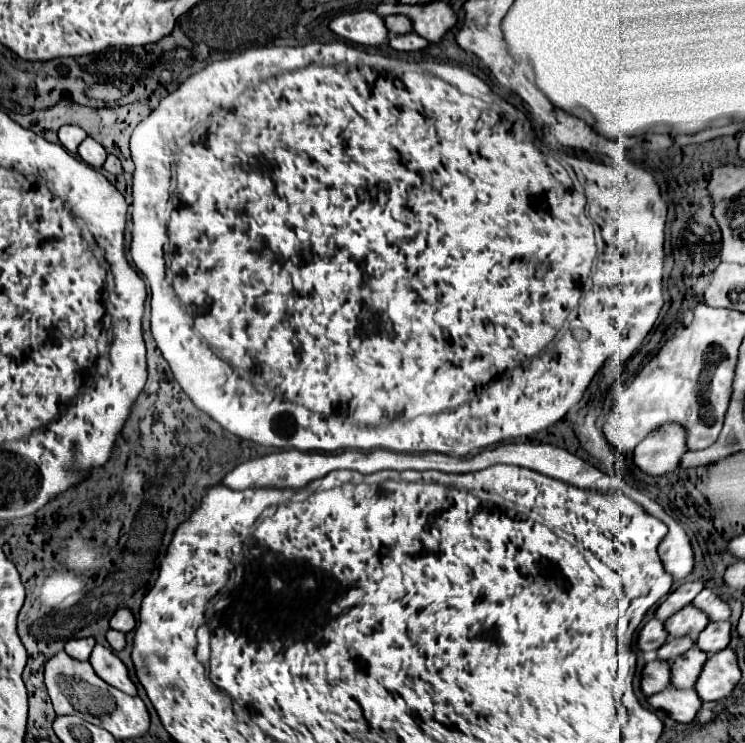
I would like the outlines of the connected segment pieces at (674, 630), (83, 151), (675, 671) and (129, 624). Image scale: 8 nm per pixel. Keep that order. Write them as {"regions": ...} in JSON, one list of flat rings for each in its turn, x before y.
{"regions":[[[687,605,665,621,665,629,671,637,691,637,695,641,697,635,707,627,707,623,709,619,703,611]],[[87,137,87,139,79,145,77,153,79,153,79,157,81,157,87,165,91,165,91,167,95,167,95,169,101,169,101,167,103,167,103,161,105,161,105,157,107,157,107,151,103,149,103,145,97,143,97,141,91,139,91,137]],[[691,647,687,653,683,653,683,657,677,657,671,663,671,685,677,689,693,689,705,661,707,653]],[[119,609,113,617,111,617,111,629,121,631,121,633,129,633,135,629,135,617,129,609]]]}

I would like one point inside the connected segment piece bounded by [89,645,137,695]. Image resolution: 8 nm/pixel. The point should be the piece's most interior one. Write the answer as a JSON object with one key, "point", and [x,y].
{"point":[107,665]}

